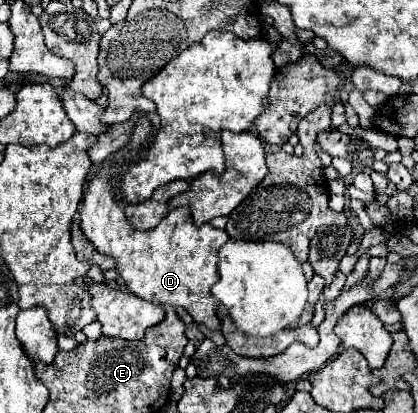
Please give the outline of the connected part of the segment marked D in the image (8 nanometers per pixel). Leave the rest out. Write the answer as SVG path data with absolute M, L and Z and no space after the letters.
M105 168L91 184L89 192L85 194L81 202L81 232L85 238L89 238L99 254L111 256L117 262L117 272L125 280L125 286L129 288L131 294L153 302L153 304L169 304L169 306L183 306L197 324L205 324L211 330L219 330L221 322L217 318L217 300L211 296L211 286L219 280L217 274L217 250L229 240L225 230L217 230L211 224L195 226L189 214L189 208L175 208L169 212L165 220L155 230L133 230L123 214L121 202L115 200L115 194L111 190L113 186L109 184L109 168Z

